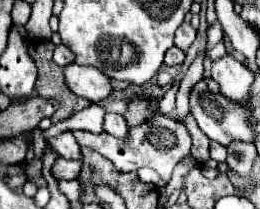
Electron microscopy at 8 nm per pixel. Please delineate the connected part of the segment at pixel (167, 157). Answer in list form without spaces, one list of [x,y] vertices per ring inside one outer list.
[[[162,114],[150,118],[148,122],[136,126],[136,128],[130,128],[126,138],[116,138],[106,132],[92,134],[92,132],[84,132],[84,130],[74,130],[72,134],[74,134],[76,142],[80,142],[80,146],[88,146],[88,148],[100,152],[120,172],[130,172],[130,170],[138,170],[138,168],[146,166],[146,168],[156,170],[164,178],[164,182],[168,182],[172,178],[174,166],[184,156],[190,156],[190,148],[192,148],[192,138],[190,138],[190,132],[186,130],[186,126],[176,122],[170,116],[162,116]]]

